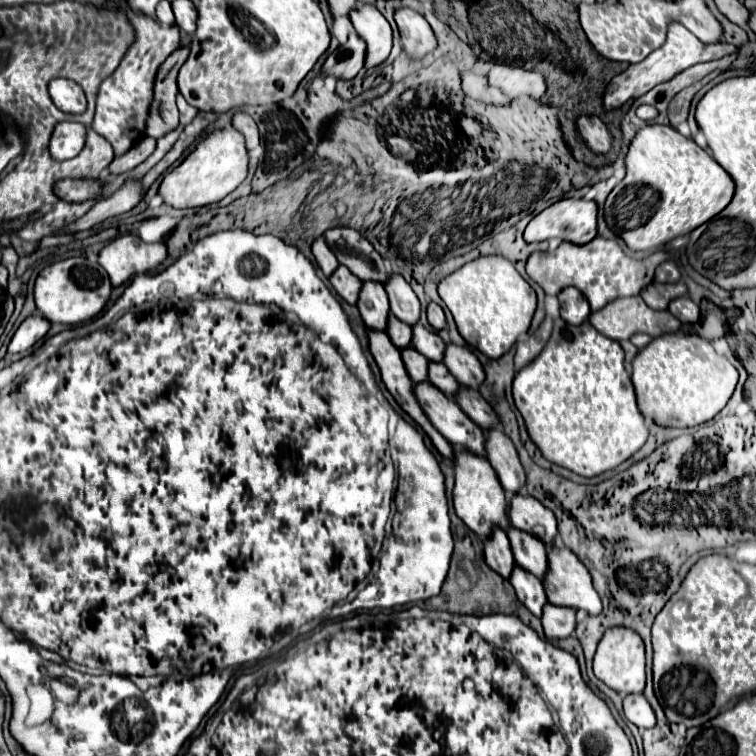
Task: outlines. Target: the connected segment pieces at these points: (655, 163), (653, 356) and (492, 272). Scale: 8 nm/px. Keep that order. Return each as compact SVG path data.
M646 125L630 143L626 177L608 195L604 219L632 251L656 249L716 217L734 195L732 177L670 125Z
M672 333L672 335L662 335L658 339L652 339L634 357L631 381L636 389L638 409L646 419L652 419L660 427L694 427L710 421L716 413L720 413L720 409L724 409L738 383L738 371L726 357L720 357L714 351L710 341L698 335Z
M478 257L466 265L462 265L458 271L450 273L438 283L438 295L444 301L444 305L450 309L456 327L464 341L470 347L476 347L480 353L484 353L490 359L502 357L516 341L520 333L526 333L532 321L532 315L536 311L536 293L534 289L520 277L520 273L514 269L514 265L504 257Z

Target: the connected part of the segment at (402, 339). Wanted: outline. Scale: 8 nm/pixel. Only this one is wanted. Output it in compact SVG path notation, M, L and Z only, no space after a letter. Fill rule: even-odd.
M390 313L390 325L386 325L386 333L388 333L390 341L392 341L398 349L412 345L412 329L410 329L410 325L398 321L392 313Z

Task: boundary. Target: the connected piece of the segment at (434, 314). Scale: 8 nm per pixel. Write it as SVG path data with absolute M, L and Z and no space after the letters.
M428 303L426 307L426 317L428 317L428 323L434 327L434 329L446 329L446 319L444 319L444 311L440 305L436 303Z

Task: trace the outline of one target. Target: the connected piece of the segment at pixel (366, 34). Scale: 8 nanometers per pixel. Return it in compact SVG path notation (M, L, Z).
M360 5L350 13L356 33L366 43L364 69L372 69L384 63L392 49L392 29L384 15L374 5Z

